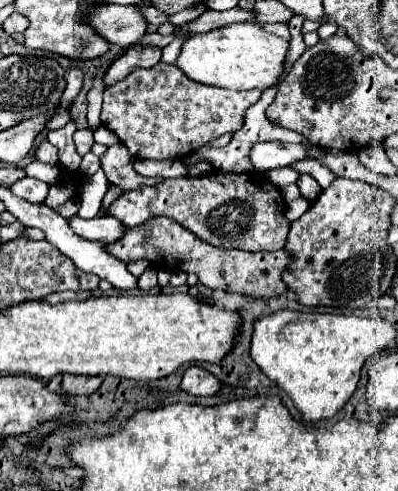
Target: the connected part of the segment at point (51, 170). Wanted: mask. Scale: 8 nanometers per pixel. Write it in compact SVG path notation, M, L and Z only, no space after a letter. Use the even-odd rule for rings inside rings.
M35 161L31 165L25 167L27 175L35 177L35 179L41 179L45 181L47 185L57 185L59 183L59 177L61 177L61 171L57 165L51 165L51 163L41 163L41 161Z

